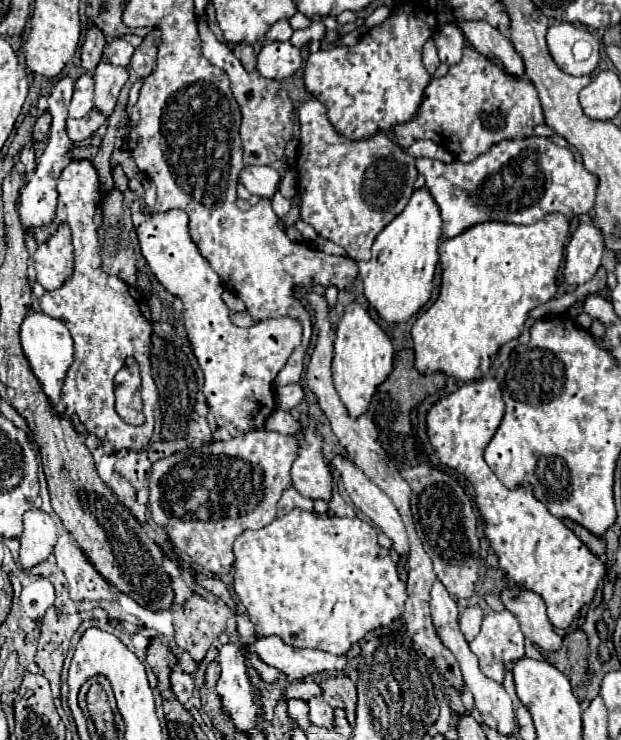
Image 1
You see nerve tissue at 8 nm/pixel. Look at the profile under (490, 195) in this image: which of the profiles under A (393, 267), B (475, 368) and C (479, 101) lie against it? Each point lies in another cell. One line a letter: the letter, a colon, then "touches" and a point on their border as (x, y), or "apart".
A: touches (438, 208)
B: touches (509, 222)
C: touches (492, 147)

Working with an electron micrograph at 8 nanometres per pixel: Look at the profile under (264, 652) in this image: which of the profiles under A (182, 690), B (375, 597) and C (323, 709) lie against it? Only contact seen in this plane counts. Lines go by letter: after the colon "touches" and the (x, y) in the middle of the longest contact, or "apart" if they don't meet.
A: apart
B: touches (300, 647)
C: apart

